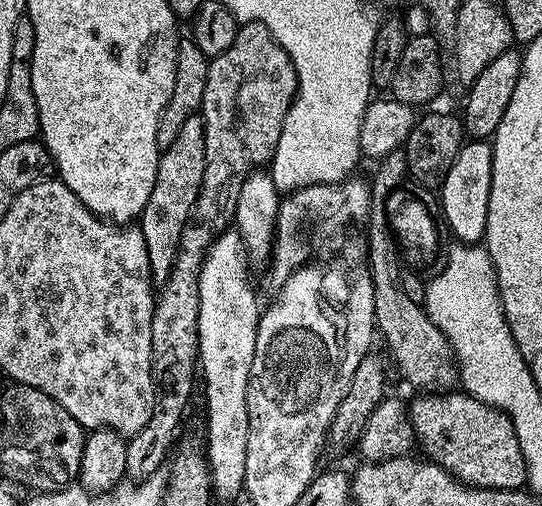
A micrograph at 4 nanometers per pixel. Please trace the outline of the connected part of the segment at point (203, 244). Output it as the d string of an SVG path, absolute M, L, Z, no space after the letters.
M241 23L237 28L237 36L235 41L231 45L231 49L227 49L223 53L212 56L209 61L209 72L207 73L207 89L203 89L203 101L201 102L200 116L201 120L205 123L205 148L207 149L207 157L205 158L205 168L203 169L203 185L199 189L199 197L197 198L197 204L193 210L193 217L188 227L183 229L183 237L179 241L179 253L175 257L175 265L171 269L171 273L165 282L160 286L160 289L156 292L155 302L153 304L153 320L151 321L151 357L153 358L153 383L157 387L157 402L153 409L153 416L151 421L147 421L147 425L143 425L143 429L139 433L128 436L125 448L127 449L127 465L125 474L130 480L140 481L146 479L149 475L158 474L160 467L166 462L165 450L168 449L169 445L173 441L173 430L181 423L181 410L185 407L185 395L184 391L188 389L193 383L193 375L195 379L195 364L198 362L197 358L197 322L199 321L199 273L201 272L201 266L205 260L205 253L209 250L209 246L212 245L214 239L221 234L222 231L226 230L233 223L233 214L235 213L235 205L237 204L237 198L239 197L239 189L243 185L245 176L250 171L254 170L255 165L265 165L270 162L275 153L275 145L279 145L279 133L283 129L283 121L287 117L289 107L293 103L293 98L297 96L297 74L291 61L289 60L289 54L281 48L276 41L273 40L273 36L269 34L269 30L266 29L261 23Z

